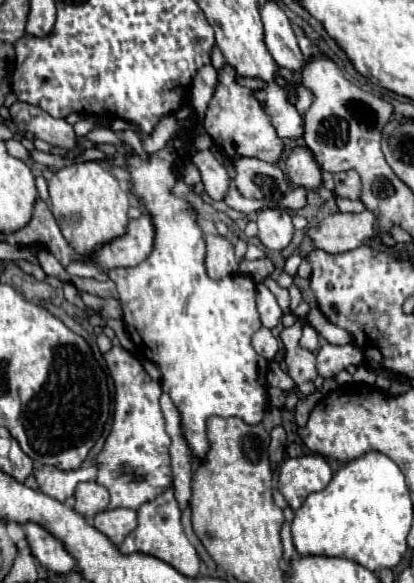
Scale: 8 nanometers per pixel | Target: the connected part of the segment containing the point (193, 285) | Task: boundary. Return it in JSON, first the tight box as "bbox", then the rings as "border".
{"bbox":[108,120,268,464],"border":[[[182,120],[180,138],[174,138],[162,148],[160,152],[150,156],[150,162],[144,162],[140,156],[128,158],[128,170],[132,176],[134,190],[140,198],[140,202],[150,210],[152,222],[156,228],[156,240],[154,240],[154,252],[140,262],[134,268],[114,268],[108,274],[118,286],[118,300],[124,310],[124,324],[126,330],[136,346],[136,350],[156,362],[162,372],[162,390],[170,394],[174,406],[180,412],[182,418],[182,436],[186,438],[186,444],[190,448],[192,462],[202,464],[208,450],[210,440],[206,434],[206,420],[210,416],[222,416],[222,418],[242,418],[248,424],[262,422],[266,410],[268,410],[268,396],[266,396],[266,372],[268,372],[268,360],[258,356],[256,350],[250,344],[252,334],[262,326],[260,316],[256,310],[256,292],[254,282],[248,276],[238,278],[222,278],[222,280],[210,280],[204,270],[204,236],[196,222],[196,212],[182,200],[172,194],[172,186],[178,180],[176,170],[182,166],[184,158],[176,154],[188,138],[184,138],[192,130],[192,120]]]}

